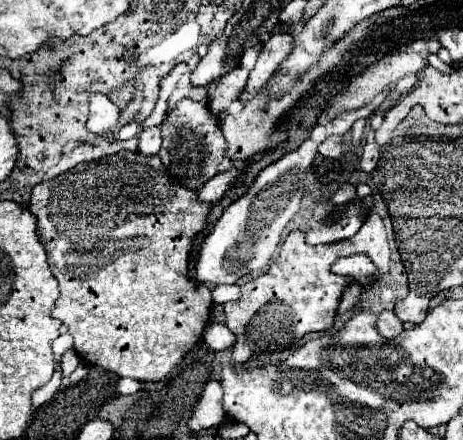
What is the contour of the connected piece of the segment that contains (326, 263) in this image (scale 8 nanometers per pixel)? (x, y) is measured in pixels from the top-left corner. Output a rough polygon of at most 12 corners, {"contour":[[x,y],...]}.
{"contour":[[383,219],[311,247],[291,231],[269,271],[223,305],[233,363],[331,329],[363,253],[389,271]]}

